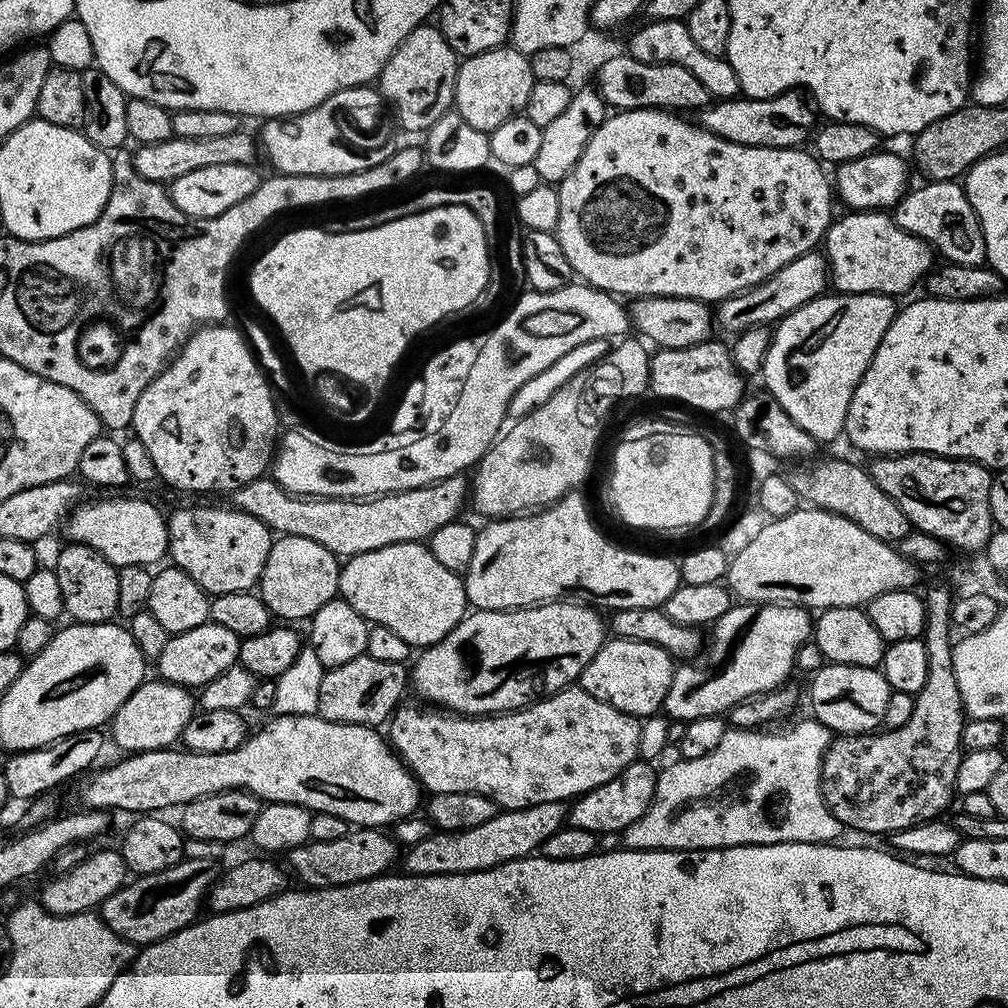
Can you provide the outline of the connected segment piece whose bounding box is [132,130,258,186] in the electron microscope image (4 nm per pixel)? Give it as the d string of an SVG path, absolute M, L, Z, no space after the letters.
M241 130L234 134L225 134L215 138L178 138L171 136L166 142L154 142L153 144L139 145L132 152L132 165L138 174L147 180L153 180L159 184L168 186L172 181L182 178L182 174L191 174L193 170L202 170L205 166L230 166L231 164L252 164L255 161L258 144L247 130Z

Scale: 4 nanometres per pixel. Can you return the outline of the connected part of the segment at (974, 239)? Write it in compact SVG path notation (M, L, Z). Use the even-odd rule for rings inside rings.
M948 181L924 182L921 188L913 187L904 193L900 203L894 209L894 219L902 230L922 238L937 253L944 255L943 259L949 264L961 264L967 268L979 268L986 260L986 242L982 234L982 226L966 198L963 187L959 183Z

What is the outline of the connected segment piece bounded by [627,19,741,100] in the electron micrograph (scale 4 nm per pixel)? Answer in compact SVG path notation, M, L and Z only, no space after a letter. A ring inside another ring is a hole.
M649 19L632 36L627 51L638 62L650 62L651 64L677 64L686 66L699 78L702 86L706 86L709 97L716 100L734 100L741 95L738 74L734 74L734 66L730 66L727 58L708 56L698 45L694 38L690 38L690 30L684 20L654 20Z

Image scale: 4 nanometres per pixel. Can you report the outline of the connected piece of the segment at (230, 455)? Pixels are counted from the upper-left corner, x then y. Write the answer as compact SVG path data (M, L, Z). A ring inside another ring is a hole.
M212 324L197 327L180 344L178 351L171 357L167 367L161 371L159 376L152 379L150 386L146 386L146 390L142 390L142 398L138 398L138 406L134 406L134 418L130 428L131 431L136 431L133 432L135 439L140 440L142 446L146 446L150 458L154 458L157 477L161 481L164 479L170 487L181 488L184 492L225 492L225 494L241 488L246 482L261 479L267 473L264 472L267 468L269 471L274 460L274 453L278 448L278 431L276 432L278 412L276 416L276 404L272 401L272 392L268 389L268 381L269 377L267 375L257 373L248 357L248 353L246 353L243 344L239 340L239 336L236 336L235 332L225 331L220 326Z

